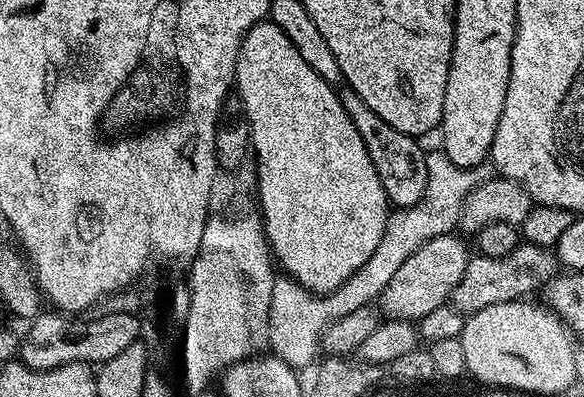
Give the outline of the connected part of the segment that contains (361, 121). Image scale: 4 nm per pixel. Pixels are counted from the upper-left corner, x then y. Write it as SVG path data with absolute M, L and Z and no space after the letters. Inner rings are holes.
M343 89L338 92L341 105L353 121L357 133L361 133L361 141L365 141L365 149L369 149L369 161L373 161L373 169L377 169L377 177L381 177L381 185L387 194L388 204L392 208L412 207L425 197L425 185L429 181L429 169L427 168L427 157L424 148L419 148L420 140L414 135L406 135L393 125L381 121L361 97L350 89Z

